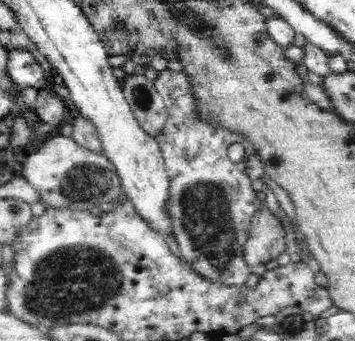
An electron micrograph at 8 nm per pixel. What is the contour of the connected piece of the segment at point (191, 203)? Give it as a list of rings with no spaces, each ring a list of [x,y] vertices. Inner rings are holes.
[[[166,68],[159,72],[158,78],[153,81],[155,88],[163,96],[167,108],[167,119],[162,132],[155,137],[159,142],[163,160],[170,179],[167,204],[163,207],[164,213],[170,217],[171,233],[175,236],[179,249],[187,264],[203,280],[217,282],[219,286],[244,288],[251,267],[244,259],[245,242],[249,240],[249,232],[253,227],[253,217],[256,210],[262,206],[262,200],[252,189],[252,179],[246,175],[248,159],[255,153],[254,147],[248,140],[230,134],[221,128],[211,128],[206,121],[199,120],[193,108],[193,93],[187,74],[174,72]],[[234,142],[241,142],[245,148],[244,157],[240,162],[232,162],[228,157],[228,148]]]

